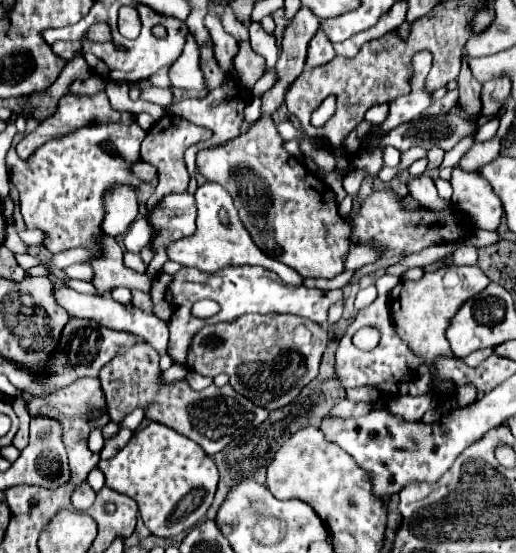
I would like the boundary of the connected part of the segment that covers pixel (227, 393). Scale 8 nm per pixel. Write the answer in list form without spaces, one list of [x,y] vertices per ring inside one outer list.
[[[137,342],[133,348],[129,348],[129,352],[121,352],[121,356],[115,356],[109,364],[105,364],[99,380],[105,392],[107,412],[113,422],[121,420],[121,402],[135,402],[135,408],[145,410],[145,420],[165,424],[187,436],[189,440],[197,442],[207,456],[215,456],[231,440],[239,438],[249,428],[257,428],[267,418],[267,410],[251,404],[229,384],[223,388],[211,384],[201,392],[195,392],[185,378],[173,384],[163,384],[157,352],[145,342]]]

